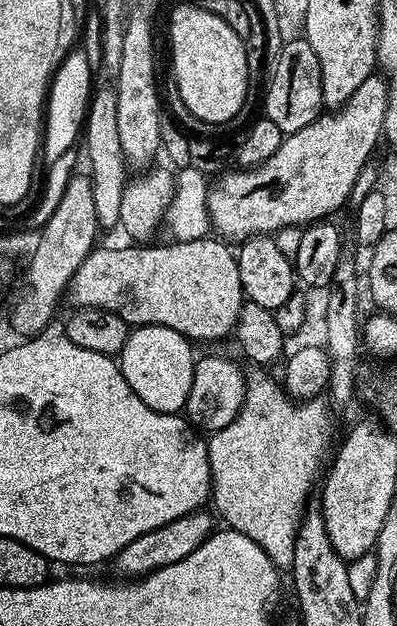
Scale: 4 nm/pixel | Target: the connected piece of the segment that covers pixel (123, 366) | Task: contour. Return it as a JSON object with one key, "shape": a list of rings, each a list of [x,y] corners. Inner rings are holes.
{"shape":[[[141,324],[132,327],[127,334],[127,341],[117,357],[117,363],[125,382],[149,406],[158,412],[179,414],[186,409],[189,398],[189,386],[193,386],[193,370],[197,359],[192,341],[169,330],[169,326],[160,324]]]}

